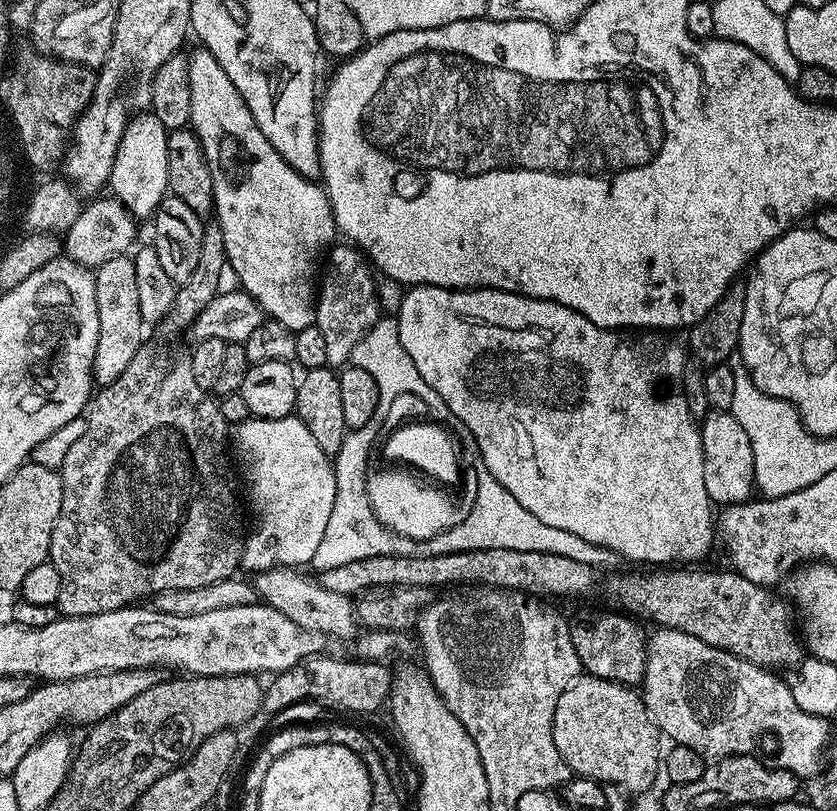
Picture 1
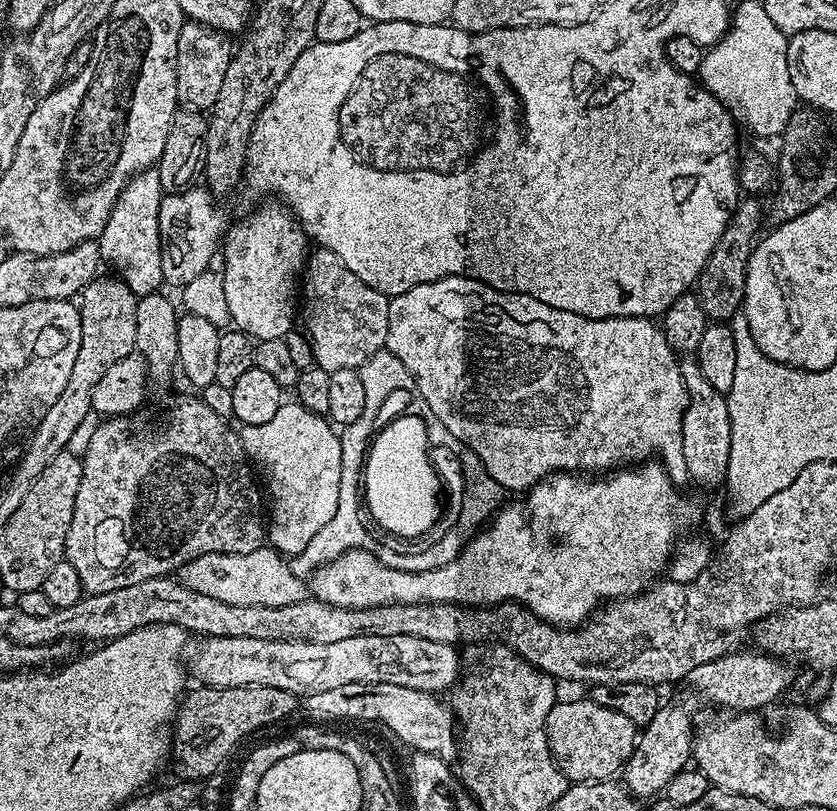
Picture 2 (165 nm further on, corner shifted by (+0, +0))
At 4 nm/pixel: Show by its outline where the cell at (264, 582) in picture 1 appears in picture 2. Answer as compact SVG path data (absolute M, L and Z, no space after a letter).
M271 546L250 550L250 554L202 554L181 566L178 579L190 590L198 590L198 594L218 598L220 602L226 602L230 606L286 606L290 602L302 602L310 596L309 585L292 573L291 563Z

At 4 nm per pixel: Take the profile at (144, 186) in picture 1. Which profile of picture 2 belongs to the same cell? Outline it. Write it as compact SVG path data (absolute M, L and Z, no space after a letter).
M151 168L128 180L122 194L119 195L118 202L115 203L114 210L111 211L110 218L106 226L100 232L98 243L100 246L101 259L108 265L112 264L113 271L130 286L130 290L139 298L148 293L159 291L165 283L161 266L161 242L160 237L160 212L161 202L164 199L164 191L161 186L161 178L157 169Z

